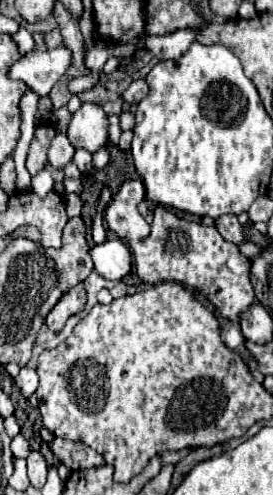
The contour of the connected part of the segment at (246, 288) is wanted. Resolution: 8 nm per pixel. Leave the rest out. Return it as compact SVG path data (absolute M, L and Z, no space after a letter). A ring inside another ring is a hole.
M141 179L127 181L113 197L107 207L105 219L109 229L115 231L133 253L137 275L145 283L159 283L161 279L171 279L185 283L187 287L199 289L219 311L223 317L231 321L239 321L241 311L255 303L253 287L249 281L249 259L243 257L235 243L227 243L215 227L205 227L201 223L191 223L175 217L165 207L157 205L153 211L153 221L145 221L137 211L137 205L145 199L145 187ZM229 259L239 261L239 273L231 271Z

